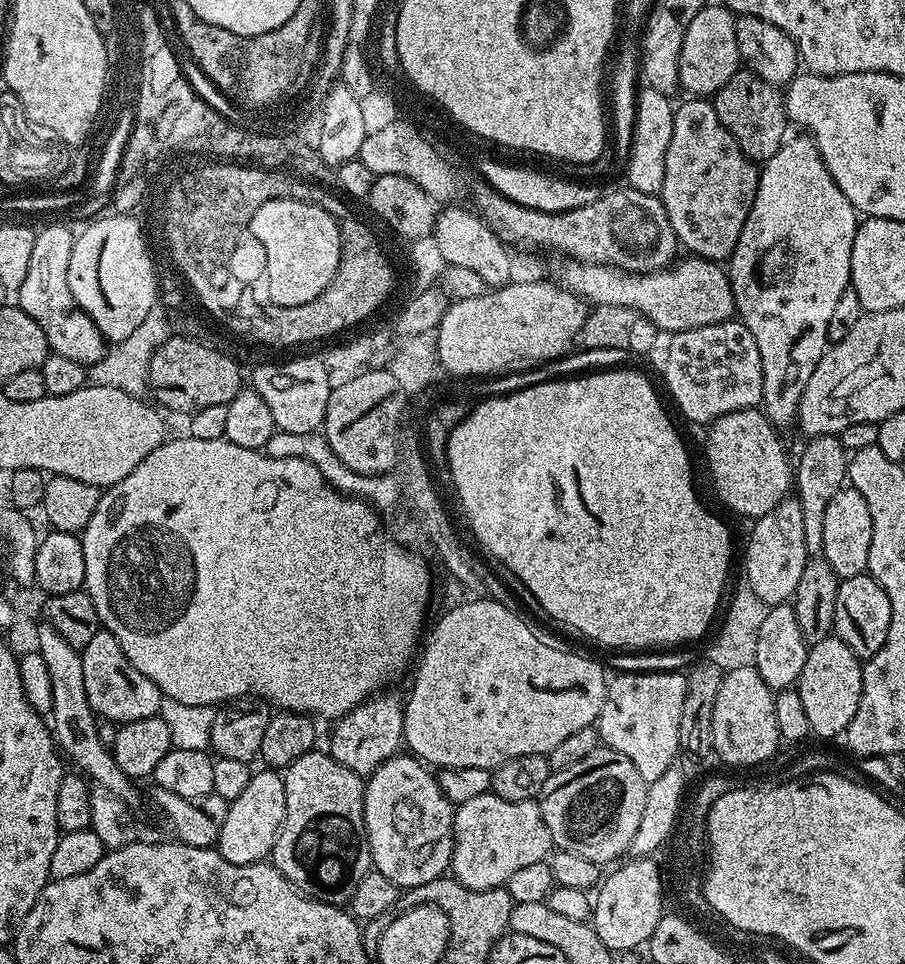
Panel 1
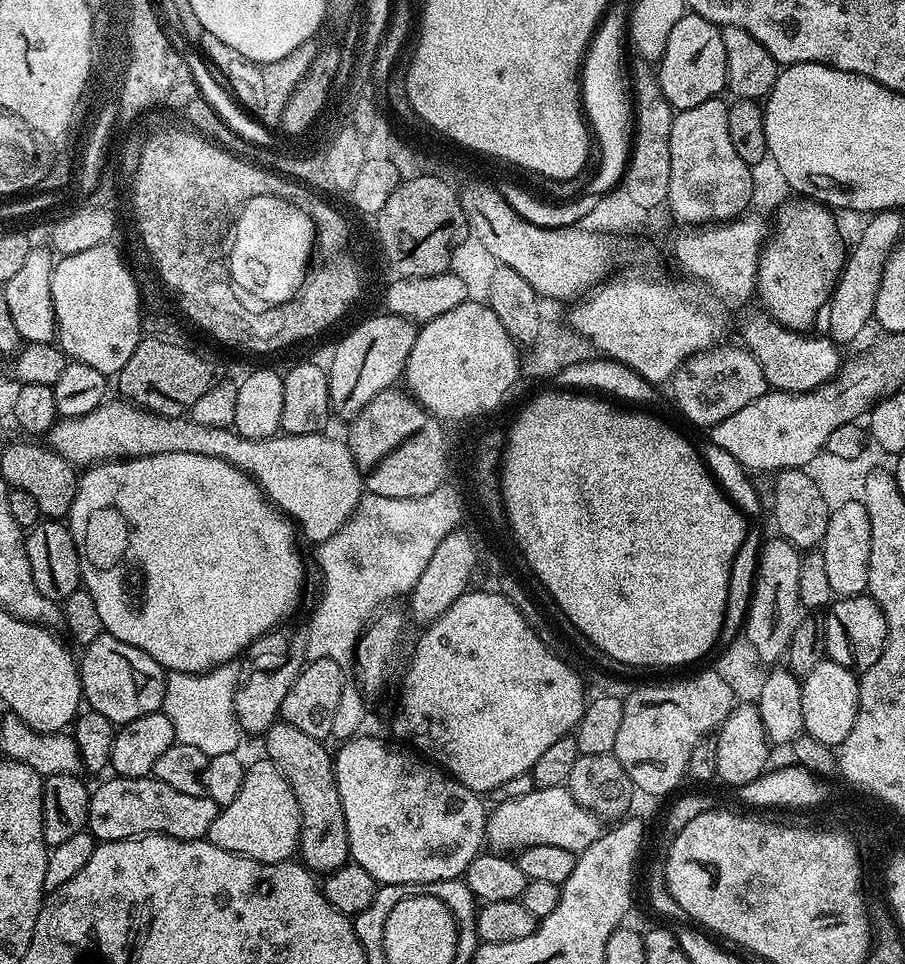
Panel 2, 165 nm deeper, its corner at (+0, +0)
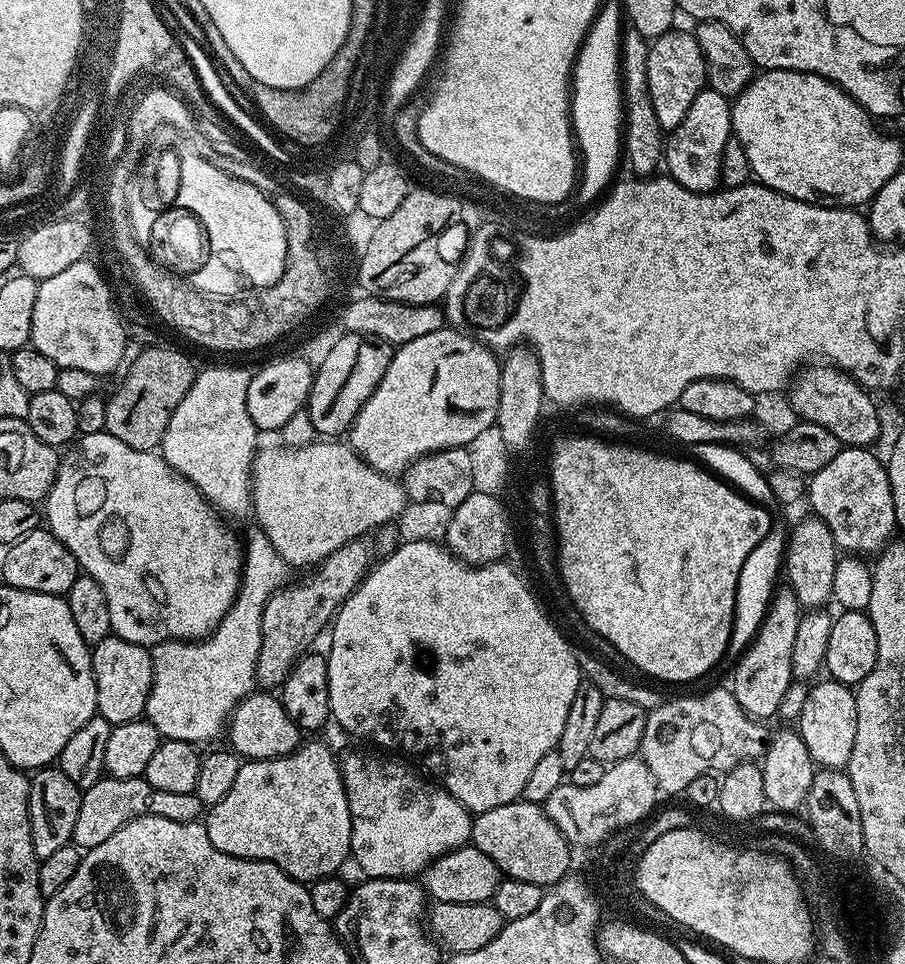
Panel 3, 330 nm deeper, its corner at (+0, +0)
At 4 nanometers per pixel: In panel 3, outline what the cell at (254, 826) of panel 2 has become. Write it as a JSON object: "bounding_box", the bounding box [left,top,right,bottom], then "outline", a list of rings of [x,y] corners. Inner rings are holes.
{"bounding_box":[206,740,352,882],"outline":[[[312,740],[309,744],[308,741],[301,743],[289,756],[241,763],[230,794],[207,809],[206,827],[210,842],[214,842],[222,854],[274,862],[274,866],[301,882],[337,875],[341,871],[339,868],[349,863],[352,851],[352,819],[338,756],[322,741]]]}

